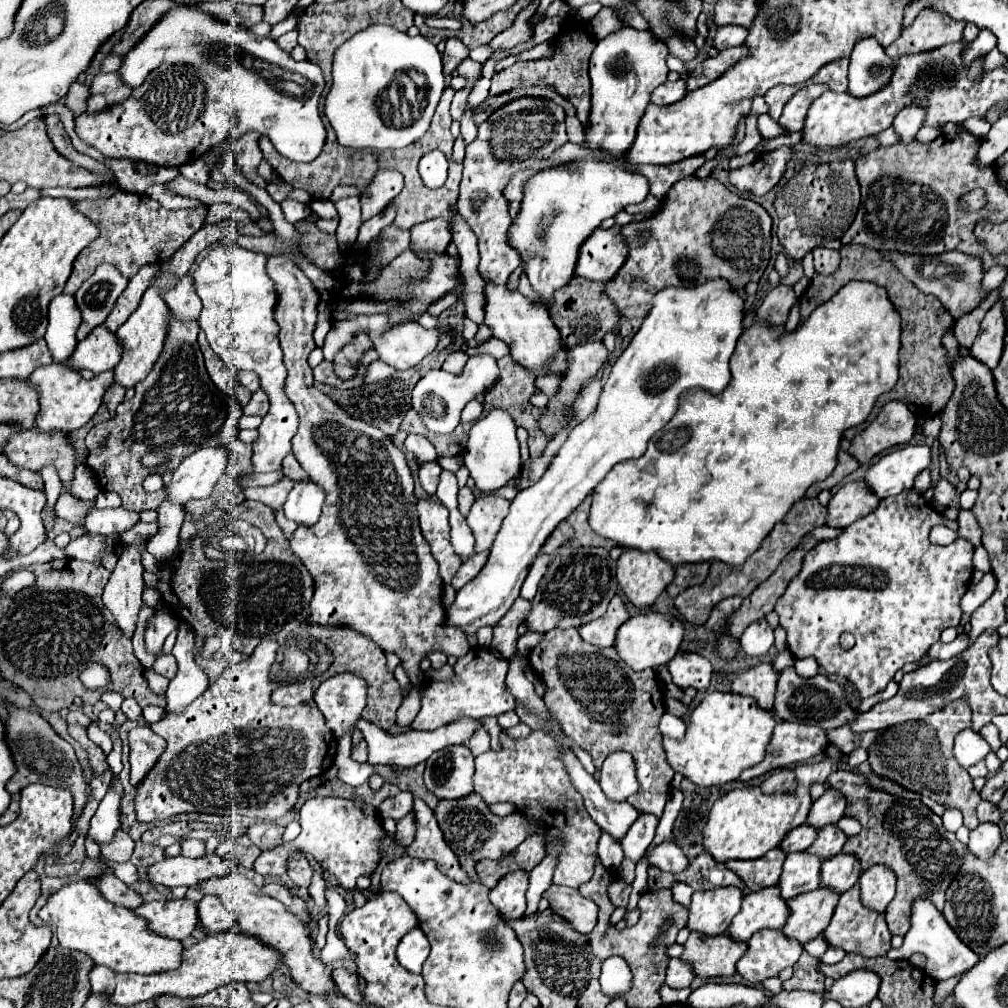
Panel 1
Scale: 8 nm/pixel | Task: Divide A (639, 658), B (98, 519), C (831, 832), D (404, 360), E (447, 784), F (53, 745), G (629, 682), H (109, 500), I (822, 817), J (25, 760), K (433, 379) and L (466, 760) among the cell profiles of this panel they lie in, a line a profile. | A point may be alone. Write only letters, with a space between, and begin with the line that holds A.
A
B
C
D
E L
F J
G
H
I
K

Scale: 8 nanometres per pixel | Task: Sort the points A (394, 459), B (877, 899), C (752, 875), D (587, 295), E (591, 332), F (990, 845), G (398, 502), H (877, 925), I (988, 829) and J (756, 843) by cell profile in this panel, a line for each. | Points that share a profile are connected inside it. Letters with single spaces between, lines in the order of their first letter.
A G
B
C
D E
F I
H
J

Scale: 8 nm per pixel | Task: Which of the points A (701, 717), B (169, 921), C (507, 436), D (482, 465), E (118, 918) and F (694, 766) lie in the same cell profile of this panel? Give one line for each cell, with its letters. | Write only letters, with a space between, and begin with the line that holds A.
A F
B
C D
E

